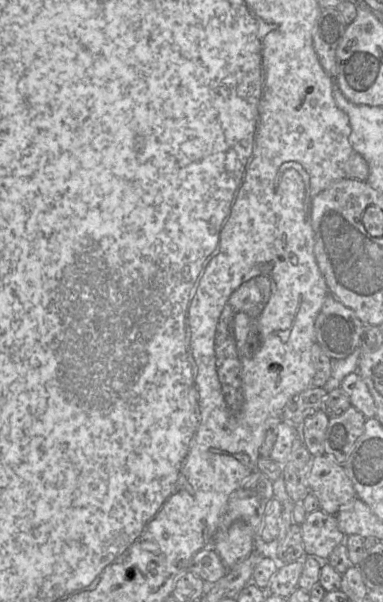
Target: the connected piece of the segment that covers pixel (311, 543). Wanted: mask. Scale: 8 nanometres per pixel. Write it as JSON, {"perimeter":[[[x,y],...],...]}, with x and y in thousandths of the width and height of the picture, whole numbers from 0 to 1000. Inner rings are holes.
{"perimeter":[[[836,846],[804,852],[783,872],[796,924],[854,930],[875,909],[901,900],[875,855]]]}

